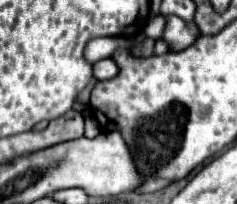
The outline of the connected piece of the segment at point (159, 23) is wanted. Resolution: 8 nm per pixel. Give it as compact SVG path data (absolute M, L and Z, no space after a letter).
M155 16L155 18L151 18L149 22L147 22L147 26L145 26L145 34L149 36L149 38L153 38L153 40L161 40L163 38L163 32L165 32L165 24L167 24L167 20L165 20L165 16Z

